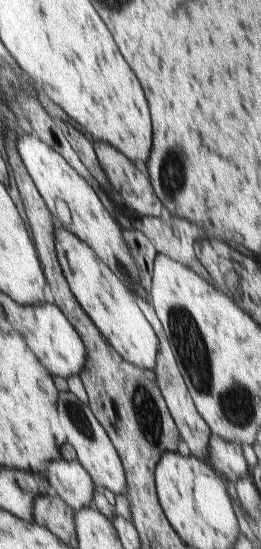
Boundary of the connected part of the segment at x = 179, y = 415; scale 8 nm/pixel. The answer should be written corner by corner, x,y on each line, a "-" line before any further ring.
134,293
133,295
136,304
138,304
142,311
142,314
144,314
146,320
148,320
150,326
154,329
156,336
158,336
159,348
156,355
156,368
154,373
156,374
156,378
158,378
158,386
160,386
163,397
166,399
167,406
170,408
172,418
175,419
179,425
181,439
188,445
192,456
195,456
198,460
206,461
208,460
209,442
212,435
210,427
206,424
206,422
204,422
204,418
200,416
198,410
196,410
196,406
190,396
190,392
188,392
188,387
186,386
180,369
178,368
173,346
170,342
168,342
166,332
164,332
164,328
162,328
158,312
156,312
152,303
144,300
140,294

